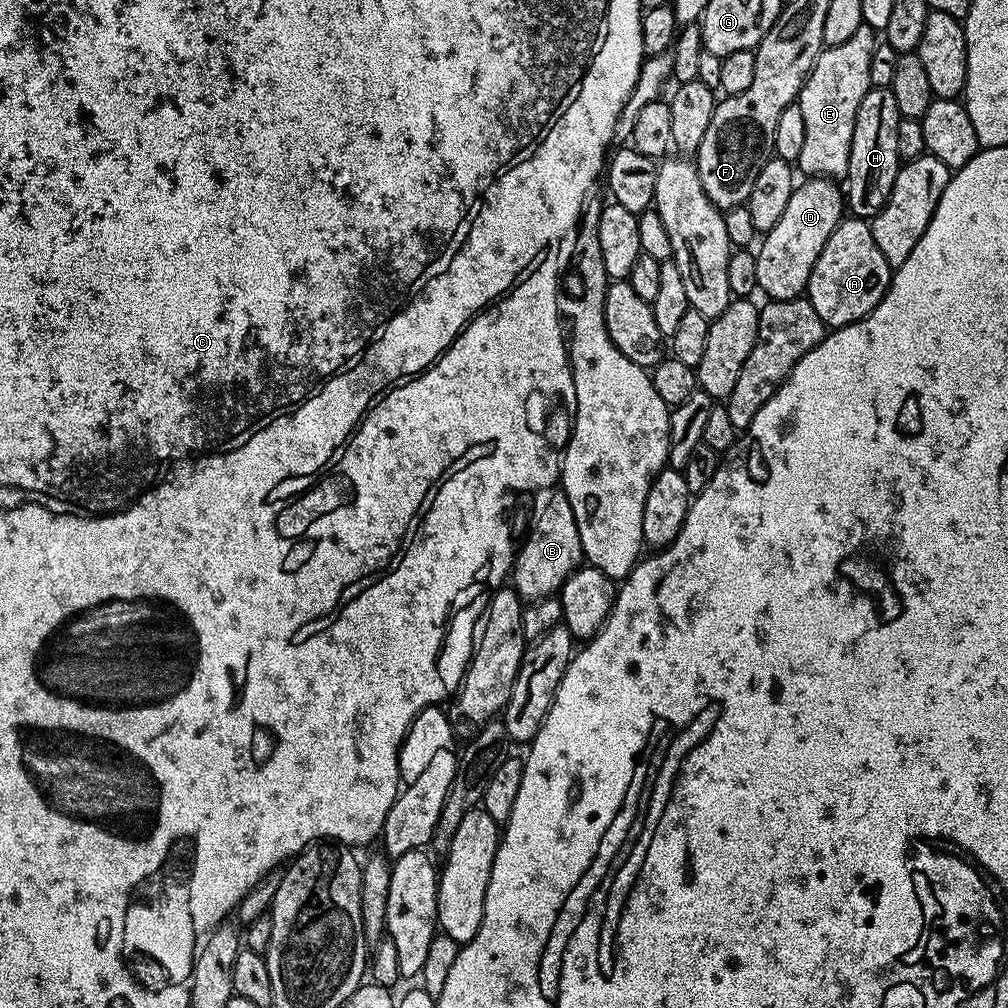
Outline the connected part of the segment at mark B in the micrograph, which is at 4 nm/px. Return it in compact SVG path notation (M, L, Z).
M541 486L535 489L532 500L532 516L527 529L528 541L517 547L510 569L510 584L520 595L521 601L531 602L547 596L555 596L570 574L581 567L584 560L582 542L578 534L578 522L574 522L574 510L566 498L563 487Z

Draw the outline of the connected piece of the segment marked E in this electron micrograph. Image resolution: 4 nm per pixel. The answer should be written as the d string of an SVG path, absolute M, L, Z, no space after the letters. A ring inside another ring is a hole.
M868 24L858 26L846 42L827 46L816 56L808 77L800 88L798 103L806 125L806 139L802 154L795 163L808 178L844 178L850 166L850 146L854 138L854 122L858 118L858 106L872 87L870 82L870 58L878 43L877 29Z

